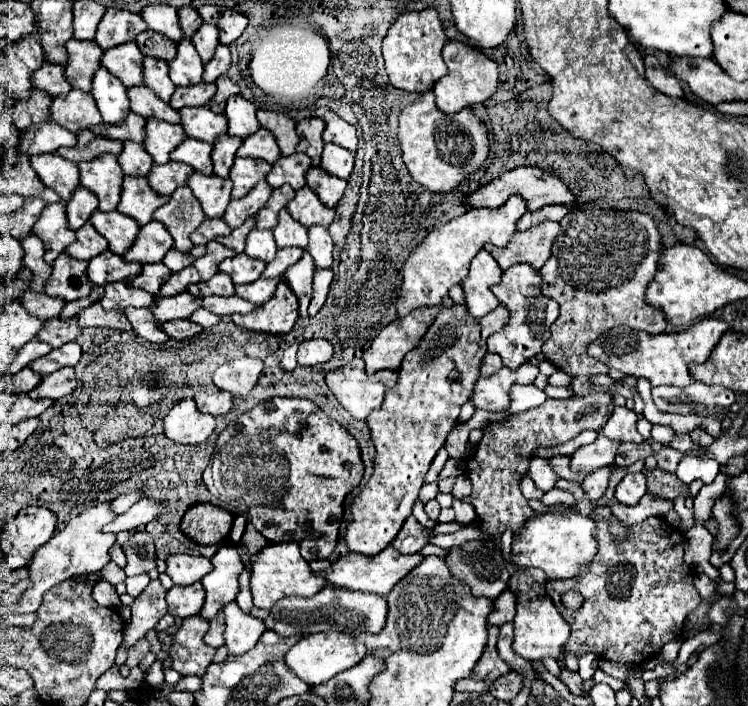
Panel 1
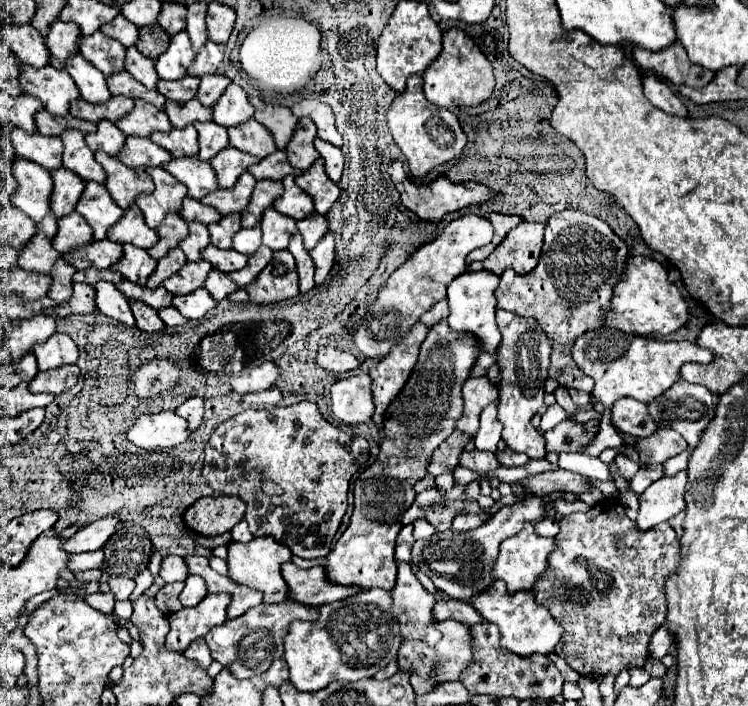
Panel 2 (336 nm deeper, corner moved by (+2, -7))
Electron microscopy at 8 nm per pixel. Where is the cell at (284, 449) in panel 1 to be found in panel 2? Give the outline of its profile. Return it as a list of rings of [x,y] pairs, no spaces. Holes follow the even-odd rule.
[[[300,401],[290,407],[272,409],[248,409],[220,423],[210,441],[206,443],[206,459],[202,477],[208,485],[224,495],[236,495],[246,503],[244,519],[250,525],[254,537],[270,535],[278,543],[290,547],[290,551],[304,559],[326,557],[330,543],[342,523],[348,509],[348,485],[352,475],[368,461],[368,441],[360,435],[348,435],[332,427],[318,411],[316,403]],[[262,479],[270,479],[282,487],[282,495],[266,495],[260,485]]]

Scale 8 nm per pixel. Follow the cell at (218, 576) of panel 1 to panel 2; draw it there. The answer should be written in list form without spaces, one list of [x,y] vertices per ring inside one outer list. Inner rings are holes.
[[[206,595],[206,599],[192,607],[180,609],[170,615],[170,633],[166,635],[166,649],[182,653],[194,639],[204,637],[212,627],[226,621],[226,607],[230,597],[222,595]]]

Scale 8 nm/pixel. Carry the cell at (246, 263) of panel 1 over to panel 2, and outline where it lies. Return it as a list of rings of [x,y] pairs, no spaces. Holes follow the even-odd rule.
[[[214,245],[204,249],[200,255],[202,255],[202,259],[210,261],[212,267],[216,267],[216,269],[220,269],[224,273],[232,273],[232,271],[238,271],[238,269],[246,267],[246,259],[248,259],[246,255],[240,255],[234,249],[224,251],[224,249],[218,249]]]

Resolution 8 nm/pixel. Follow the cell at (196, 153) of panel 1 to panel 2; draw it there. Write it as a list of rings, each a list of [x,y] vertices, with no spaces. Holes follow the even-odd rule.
[[[194,125],[184,129],[172,129],[170,133],[152,133],[150,139],[172,153],[172,157],[194,157],[198,155],[198,135]]]

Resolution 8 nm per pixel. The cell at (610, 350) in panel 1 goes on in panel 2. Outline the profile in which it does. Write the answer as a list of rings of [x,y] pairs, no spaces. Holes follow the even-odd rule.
[[[600,327],[576,339],[572,347],[572,359],[576,361],[582,373],[590,375],[596,381],[592,395],[604,406],[598,434],[581,453],[599,456],[602,451],[614,448],[639,464],[638,453],[626,445],[611,424],[612,405],[622,397],[634,397],[638,401],[650,403],[680,379],[680,367],[686,361],[710,363],[714,355],[712,351],[702,349],[696,343],[688,343],[688,341],[660,341],[660,339],[648,339],[640,335],[624,335],[616,329]]]

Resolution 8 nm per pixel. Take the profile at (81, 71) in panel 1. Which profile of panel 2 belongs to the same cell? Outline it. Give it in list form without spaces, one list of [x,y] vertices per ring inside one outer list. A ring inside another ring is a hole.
[[[56,19],[48,35],[44,37],[46,47],[50,51],[50,65],[56,69],[64,69],[66,59],[78,53],[78,39],[80,39],[80,27],[76,27],[76,23]]]

